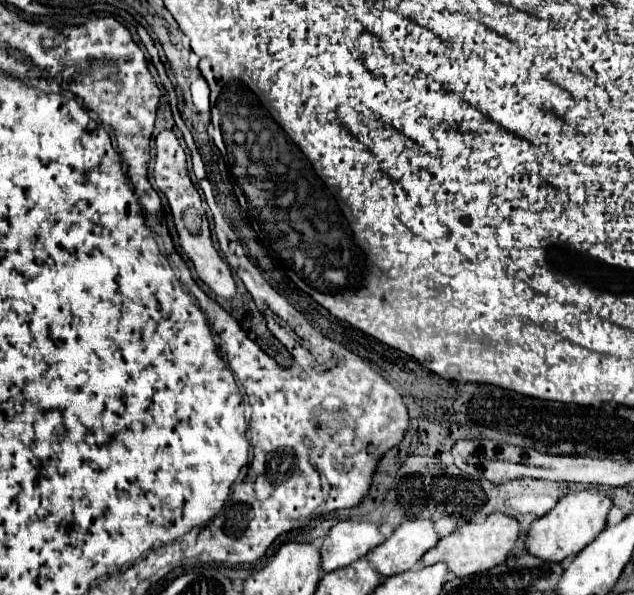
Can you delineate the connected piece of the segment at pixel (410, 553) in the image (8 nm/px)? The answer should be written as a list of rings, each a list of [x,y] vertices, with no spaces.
[[[412,518],[404,520],[394,534],[380,546],[370,550],[368,560],[384,576],[394,576],[418,566],[422,556],[438,544],[440,536],[432,520]]]

